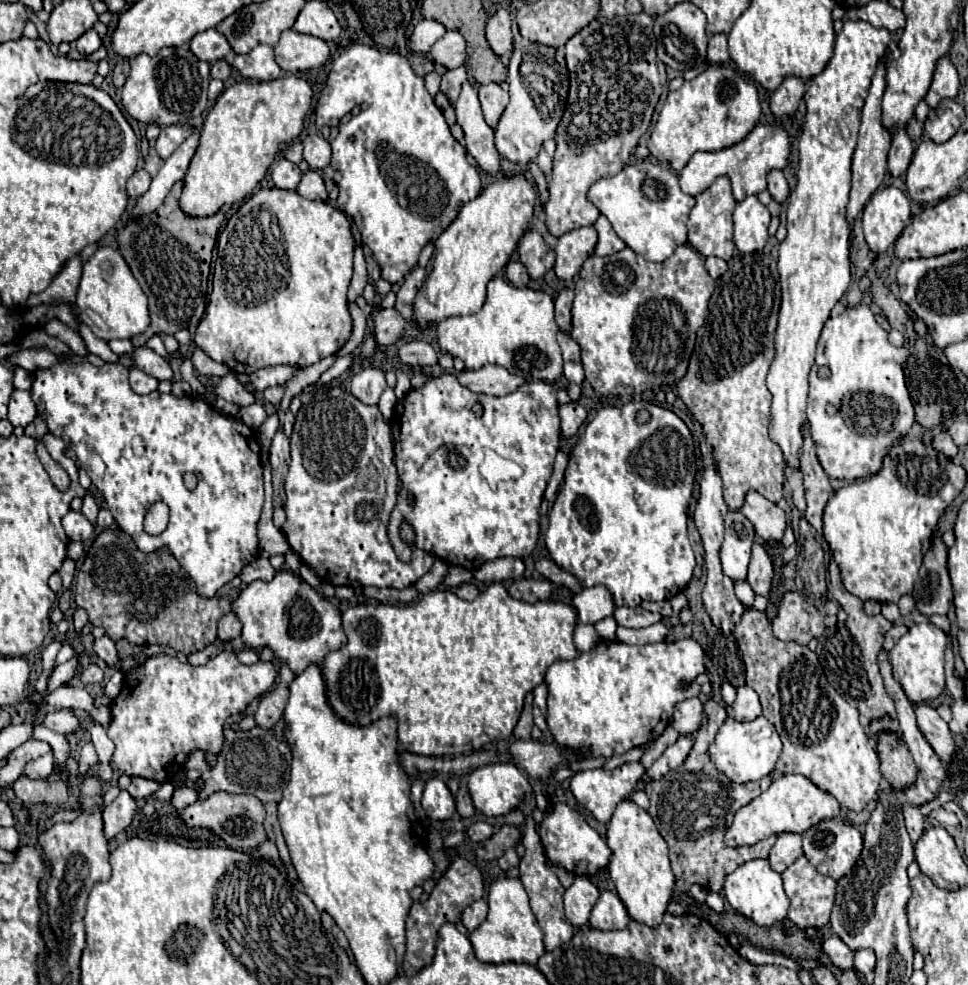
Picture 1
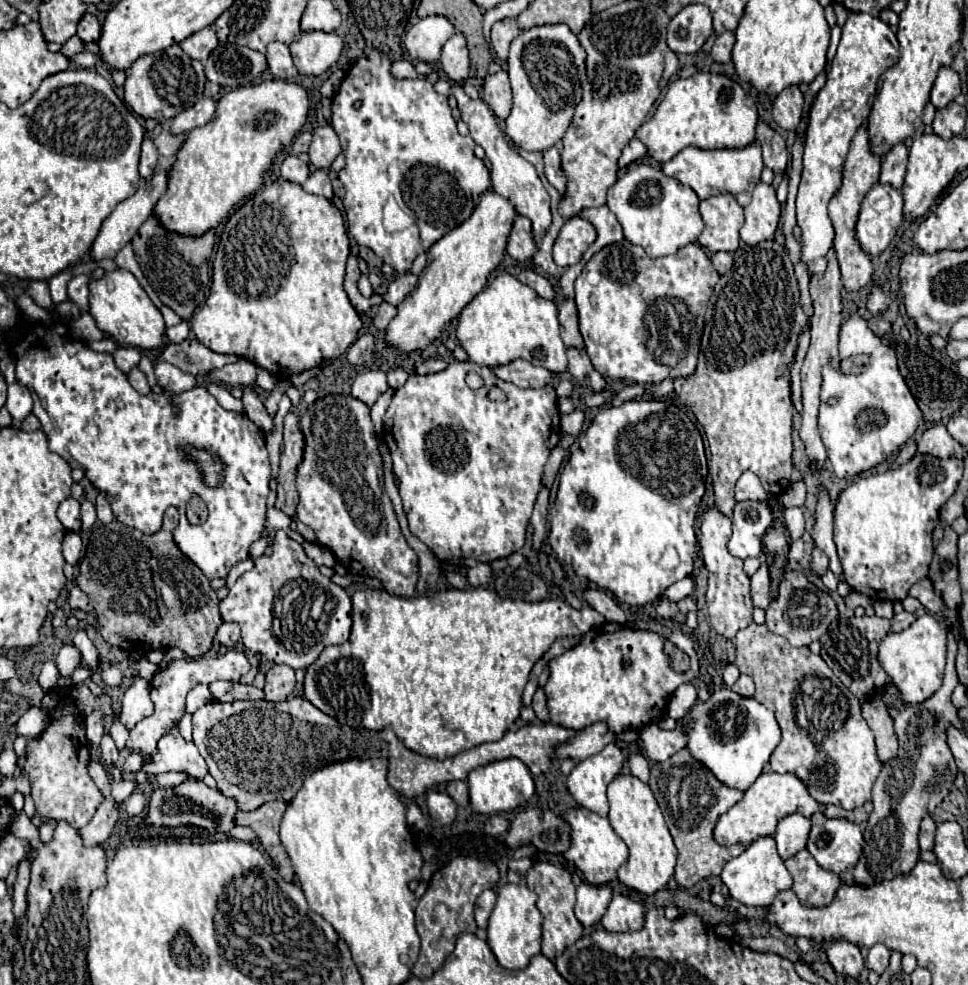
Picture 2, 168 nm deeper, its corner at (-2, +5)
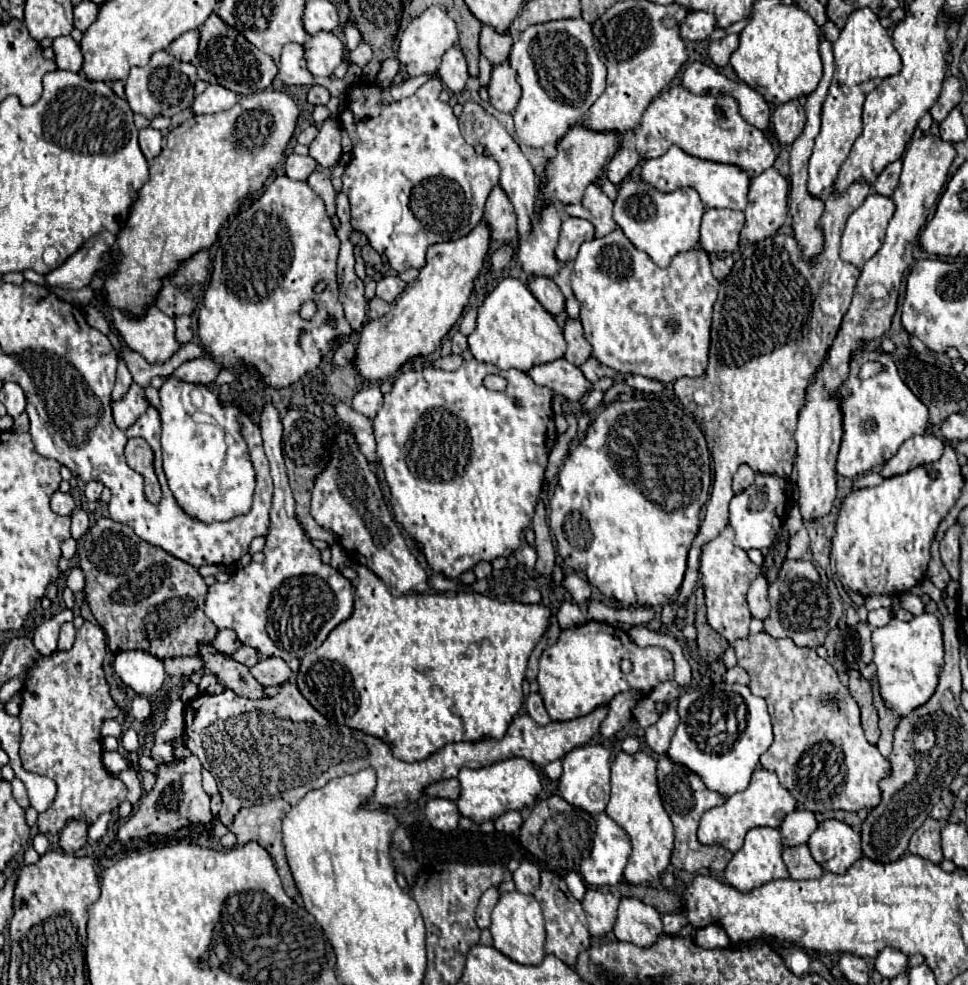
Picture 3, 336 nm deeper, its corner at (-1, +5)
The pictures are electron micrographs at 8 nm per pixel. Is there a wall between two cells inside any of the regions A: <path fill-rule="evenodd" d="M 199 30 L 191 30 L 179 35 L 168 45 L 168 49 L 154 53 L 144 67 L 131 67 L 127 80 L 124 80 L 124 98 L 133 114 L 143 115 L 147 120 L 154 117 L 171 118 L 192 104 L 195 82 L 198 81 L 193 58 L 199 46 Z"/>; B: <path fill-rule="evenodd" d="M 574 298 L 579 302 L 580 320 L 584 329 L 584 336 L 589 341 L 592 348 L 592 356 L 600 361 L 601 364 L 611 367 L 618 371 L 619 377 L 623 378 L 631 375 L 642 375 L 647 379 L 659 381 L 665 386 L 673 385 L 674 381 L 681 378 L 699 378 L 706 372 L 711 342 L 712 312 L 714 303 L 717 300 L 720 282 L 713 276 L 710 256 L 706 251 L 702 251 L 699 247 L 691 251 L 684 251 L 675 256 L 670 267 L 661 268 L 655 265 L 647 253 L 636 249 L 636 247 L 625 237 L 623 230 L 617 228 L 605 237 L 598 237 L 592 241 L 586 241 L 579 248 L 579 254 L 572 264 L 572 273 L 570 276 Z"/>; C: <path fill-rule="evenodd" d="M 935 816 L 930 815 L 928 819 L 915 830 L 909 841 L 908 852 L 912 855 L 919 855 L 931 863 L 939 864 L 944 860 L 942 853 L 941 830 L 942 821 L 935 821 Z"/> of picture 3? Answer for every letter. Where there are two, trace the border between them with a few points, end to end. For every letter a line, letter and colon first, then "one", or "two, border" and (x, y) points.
A: two, border (165, 51), (178, 60), (191, 62)
B: one
C: one

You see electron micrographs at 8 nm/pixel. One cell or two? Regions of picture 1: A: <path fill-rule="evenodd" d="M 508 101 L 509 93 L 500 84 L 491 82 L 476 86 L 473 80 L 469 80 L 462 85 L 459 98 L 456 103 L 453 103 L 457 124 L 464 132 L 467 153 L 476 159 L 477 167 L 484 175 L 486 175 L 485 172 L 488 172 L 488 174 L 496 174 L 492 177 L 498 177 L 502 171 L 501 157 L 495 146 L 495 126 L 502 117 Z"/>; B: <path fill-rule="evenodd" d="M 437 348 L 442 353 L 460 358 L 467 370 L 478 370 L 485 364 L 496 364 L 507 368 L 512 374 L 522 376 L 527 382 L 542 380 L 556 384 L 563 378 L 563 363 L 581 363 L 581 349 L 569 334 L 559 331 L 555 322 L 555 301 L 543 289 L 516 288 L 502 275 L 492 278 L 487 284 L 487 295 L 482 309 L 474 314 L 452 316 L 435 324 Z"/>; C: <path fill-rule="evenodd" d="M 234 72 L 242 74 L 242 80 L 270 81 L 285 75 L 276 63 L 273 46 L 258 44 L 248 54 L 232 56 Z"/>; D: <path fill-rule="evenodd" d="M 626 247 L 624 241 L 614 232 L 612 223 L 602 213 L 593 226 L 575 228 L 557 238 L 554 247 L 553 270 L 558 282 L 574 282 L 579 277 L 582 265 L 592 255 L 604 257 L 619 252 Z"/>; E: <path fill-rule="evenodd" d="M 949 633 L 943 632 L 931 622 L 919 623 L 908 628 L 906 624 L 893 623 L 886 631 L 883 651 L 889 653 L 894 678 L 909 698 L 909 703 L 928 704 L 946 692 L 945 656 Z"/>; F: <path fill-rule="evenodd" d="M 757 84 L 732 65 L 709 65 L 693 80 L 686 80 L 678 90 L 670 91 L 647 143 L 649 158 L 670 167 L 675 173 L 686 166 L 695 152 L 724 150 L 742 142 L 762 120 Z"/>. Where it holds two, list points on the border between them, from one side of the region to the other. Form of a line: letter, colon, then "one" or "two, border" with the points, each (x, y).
A: two, border (477, 86), (476, 91), (483, 118), (494, 129)
B: two, border (558, 330), (556, 340), (563, 362)
C: one
D: two, border (593, 226), (597, 233), (593, 254)
E: two, border (909, 628), (893, 644), (889, 652)
F: one

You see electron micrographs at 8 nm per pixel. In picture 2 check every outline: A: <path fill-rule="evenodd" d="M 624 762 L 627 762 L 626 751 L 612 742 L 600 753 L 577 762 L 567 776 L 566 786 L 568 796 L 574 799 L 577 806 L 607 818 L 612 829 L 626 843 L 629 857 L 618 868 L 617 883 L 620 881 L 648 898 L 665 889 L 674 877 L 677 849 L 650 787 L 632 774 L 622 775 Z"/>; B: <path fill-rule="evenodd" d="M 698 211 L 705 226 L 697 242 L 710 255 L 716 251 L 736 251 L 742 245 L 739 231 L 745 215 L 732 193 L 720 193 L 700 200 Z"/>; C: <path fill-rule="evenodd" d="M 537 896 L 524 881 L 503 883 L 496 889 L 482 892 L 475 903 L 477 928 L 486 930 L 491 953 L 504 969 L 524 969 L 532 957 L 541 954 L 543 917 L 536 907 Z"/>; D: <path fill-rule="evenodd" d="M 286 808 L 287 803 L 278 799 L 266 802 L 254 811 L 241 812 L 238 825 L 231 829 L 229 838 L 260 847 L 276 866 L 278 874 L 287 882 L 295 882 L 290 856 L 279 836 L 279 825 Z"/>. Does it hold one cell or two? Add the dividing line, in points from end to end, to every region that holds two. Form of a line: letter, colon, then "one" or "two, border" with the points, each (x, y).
A: two, border (620, 773), (606, 788), (608, 802), (607, 817)
B: one
C: two, border (496, 889), (495, 902), (489, 914), (486, 929)
D: two, border (238, 825), (247, 825), (258, 837), (260, 846)

